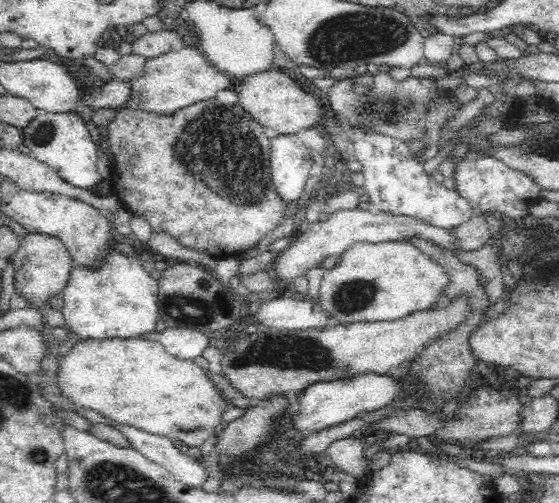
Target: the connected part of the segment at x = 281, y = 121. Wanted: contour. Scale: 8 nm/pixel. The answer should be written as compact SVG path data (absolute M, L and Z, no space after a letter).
M278 68L235 81L233 90L240 95L239 105L263 128L270 128L278 135L297 134L307 128L320 126L323 121L323 110L315 96L304 91Z

